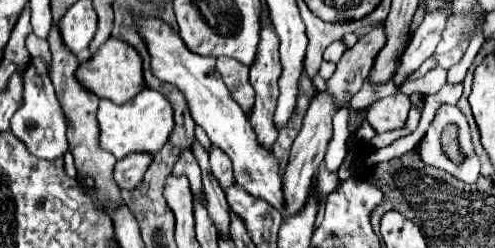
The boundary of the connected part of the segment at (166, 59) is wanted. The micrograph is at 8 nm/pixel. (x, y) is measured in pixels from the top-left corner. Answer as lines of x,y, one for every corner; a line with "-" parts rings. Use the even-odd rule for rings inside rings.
139,18
137,20
139,34
145,38
149,54
151,54
151,68
153,74
159,80
175,84
189,104
191,116
197,126
201,126
211,144
225,152
233,162
233,174
235,182
247,190
253,196
259,196
267,200
273,208
283,208
283,192
281,192
281,176
279,166
271,150
265,150
257,144
255,132
249,124
249,118
245,118
239,104
231,98
229,90
225,88
221,74
215,68
215,58
205,58
199,54
193,54
179,38
177,32
173,32
163,20
159,18

